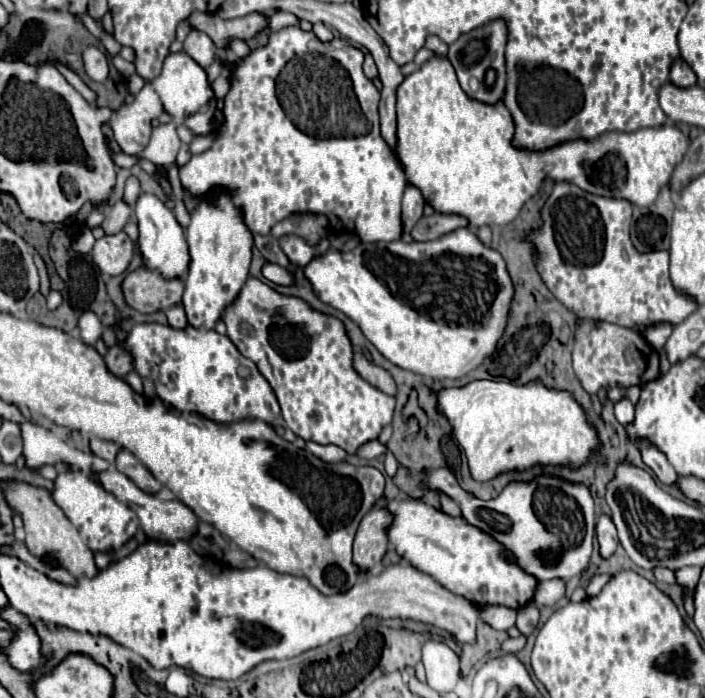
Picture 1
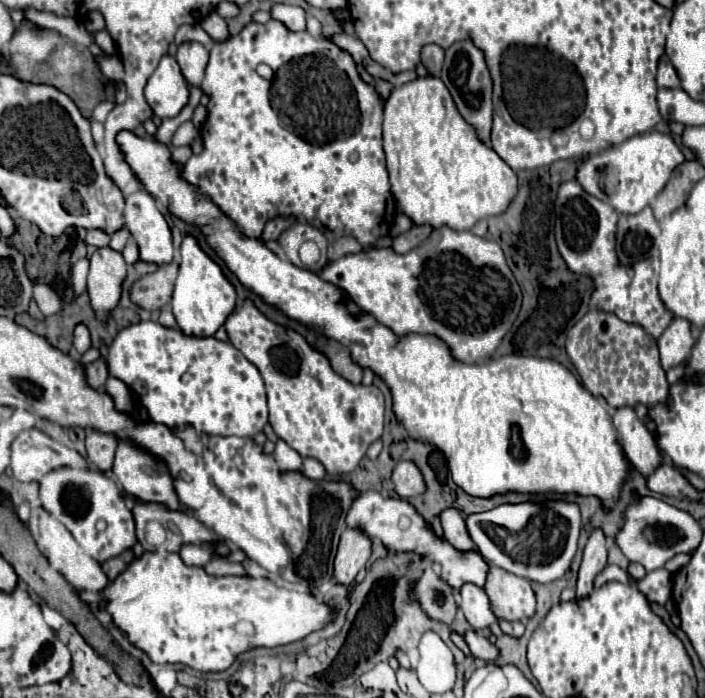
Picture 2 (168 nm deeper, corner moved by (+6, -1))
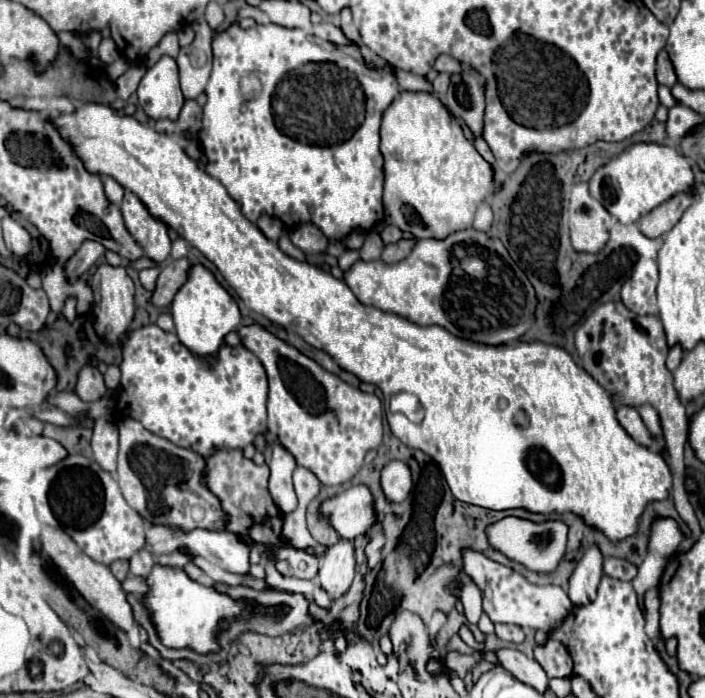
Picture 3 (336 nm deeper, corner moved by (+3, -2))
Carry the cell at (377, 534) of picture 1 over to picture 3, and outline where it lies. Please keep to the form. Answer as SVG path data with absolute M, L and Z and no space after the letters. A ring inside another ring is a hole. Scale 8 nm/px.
M351 540L333 544L321 560L319 580L325 592L345 594L355 578L355 546Z

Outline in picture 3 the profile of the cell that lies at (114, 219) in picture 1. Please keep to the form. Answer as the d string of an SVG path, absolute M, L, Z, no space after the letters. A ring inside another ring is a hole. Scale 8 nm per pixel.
M87 240L81 244L81 248L73 254L73 258L67 264L67 278L69 282L75 282L81 274L85 274L101 256L105 254L105 246L95 242L95 240Z

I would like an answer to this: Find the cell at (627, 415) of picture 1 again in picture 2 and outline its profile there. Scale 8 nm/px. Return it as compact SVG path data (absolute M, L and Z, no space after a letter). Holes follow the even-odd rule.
M632 407L618 409L614 413L612 423L618 431L624 453L636 471L640 471L642 475L650 475L658 465L664 463L654 437L646 429L646 425L636 417Z

